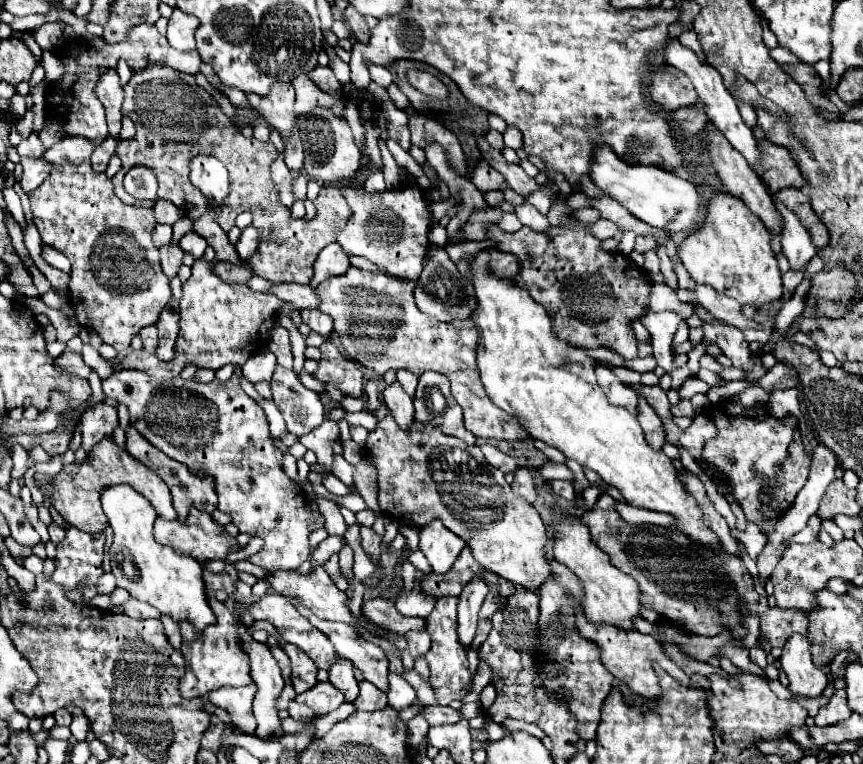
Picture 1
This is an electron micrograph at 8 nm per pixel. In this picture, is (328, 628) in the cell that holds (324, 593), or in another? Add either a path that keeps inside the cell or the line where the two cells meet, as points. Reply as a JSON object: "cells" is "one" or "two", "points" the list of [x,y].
{"cells":"two","points":[[289,598],[300,598],[301,602],[308,606],[309,610],[312,610],[313,614],[316,614],[320,619],[347,623],[359,629],[363,634]]}

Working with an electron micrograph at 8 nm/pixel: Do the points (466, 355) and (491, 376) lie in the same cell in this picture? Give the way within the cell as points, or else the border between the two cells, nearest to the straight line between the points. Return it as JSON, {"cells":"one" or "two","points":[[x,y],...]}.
{"cells":"two","points":[[471,318],[479,335],[476,361],[486,393],[494,402],[494,405],[509,413],[512,417],[516,417],[520,423]]}

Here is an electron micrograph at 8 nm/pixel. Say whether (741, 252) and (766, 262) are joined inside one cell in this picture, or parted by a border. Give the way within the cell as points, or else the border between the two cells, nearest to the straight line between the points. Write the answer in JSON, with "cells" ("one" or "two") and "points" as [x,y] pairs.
{"cells":"one","points":[[756,248]]}

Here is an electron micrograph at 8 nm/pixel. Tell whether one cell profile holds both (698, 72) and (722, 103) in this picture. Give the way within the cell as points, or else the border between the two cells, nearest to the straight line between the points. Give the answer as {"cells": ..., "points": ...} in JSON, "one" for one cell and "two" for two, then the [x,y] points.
{"cells":"one","points":[[711,89],[717,94]]}

